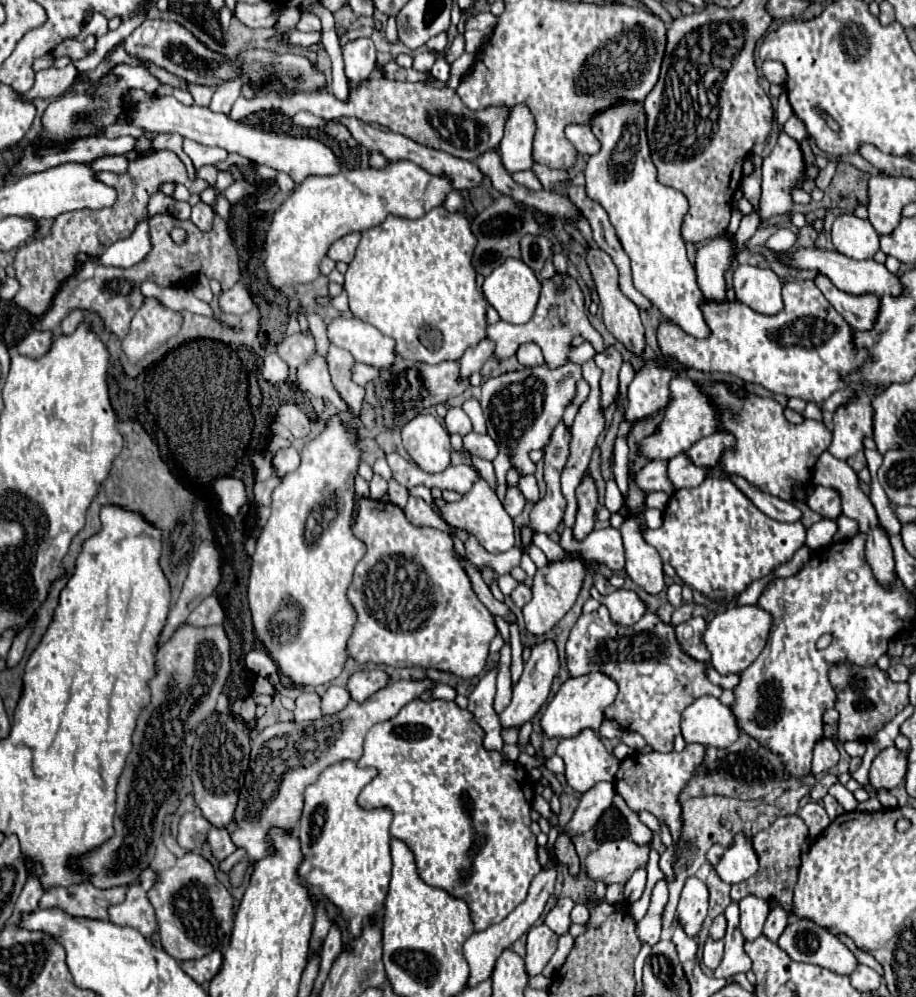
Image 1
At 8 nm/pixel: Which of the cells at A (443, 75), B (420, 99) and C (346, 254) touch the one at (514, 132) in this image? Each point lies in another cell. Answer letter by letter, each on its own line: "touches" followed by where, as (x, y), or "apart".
A: apart
B: touches (503, 129)
C: apart

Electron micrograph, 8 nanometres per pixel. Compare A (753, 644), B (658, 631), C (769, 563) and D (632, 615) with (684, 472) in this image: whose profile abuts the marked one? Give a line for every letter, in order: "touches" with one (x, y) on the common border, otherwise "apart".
A: apart
B: apart
C: touches (694, 486)
D: apart

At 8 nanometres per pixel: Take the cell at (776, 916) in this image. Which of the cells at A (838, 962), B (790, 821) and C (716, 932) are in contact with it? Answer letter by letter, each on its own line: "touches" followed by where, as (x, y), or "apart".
A: touches (784, 928)
B: touches (782, 907)
C: apart

